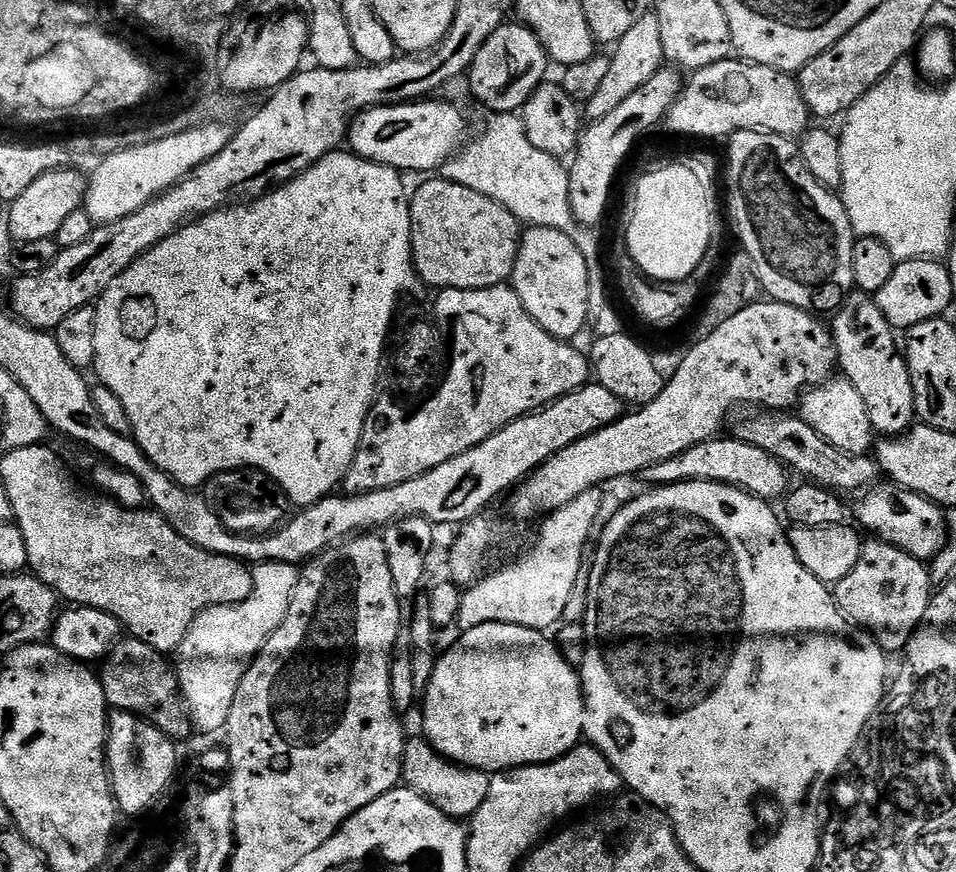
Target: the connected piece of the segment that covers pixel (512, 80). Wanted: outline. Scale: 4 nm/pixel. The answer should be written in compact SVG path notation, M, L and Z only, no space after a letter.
M505 22L482 42L482 50L474 54L474 62L468 68L466 81L472 96L485 104L492 114L516 114L532 97L534 90L545 83L544 76L550 69L548 52L536 35L519 22Z

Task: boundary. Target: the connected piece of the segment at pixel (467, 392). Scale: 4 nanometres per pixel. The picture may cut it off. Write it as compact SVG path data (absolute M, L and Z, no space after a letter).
M501 286L499 288L483 288L482 290L454 290L448 288L448 296L444 296L444 300L440 300L440 313L444 316L460 316L460 320L456 320L456 359L459 360L458 369L454 373L448 385L432 382L428 392L422 398L422 408L420 414L416 416L416 420L411 422L402 422L402 416L397 415L390 408L387 400L377 399L372 405L372 409L368 412L368 421L364 423L364 431L366 433L366 448L354 458L354 462L350 466L350 470L344 475L342 488L347 495L365 496L368 492L373 492L379 488L393 488L402 482L406 482L410 478L418 478L422 474L426 474L430 470L434 470L434 466L442 466L442 462L450 462L450 458L458 458L458 454L466 454L466 450L470 450L474 446L478 446L482 442L486 442L486 438L490 438L498 430L502 430L510 422L514 422L518 418L522 418L528 412L539 412L540 409L553 404L558 398L562 398L566 394L570 394L574 390L583 388L590 380L590 360L587 355L584 356L575 347L575 343L567 340L560 340L556 336L552 336L546 330L542 330L542 326L538 326L538 322L534 322L534 318L530 318L528 311L522 306L522 302L518 298L518 294L510 286Z

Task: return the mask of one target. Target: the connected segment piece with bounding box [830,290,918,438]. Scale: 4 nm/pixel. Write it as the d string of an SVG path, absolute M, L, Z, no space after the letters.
M856 290L840 305L831 320L830 331L832 339L836 342L839 367L842 372L844 368L843 375L852 383L854 390L858 390L858 394L862 394L862 402L866 402L866 414L870 414L873 433L881 432L879 435L884 438L904 435L909 428L917 423L916 403L905 353L902 351L901 345L900 348L896 345L897 333L892 324L886 322L886 314L882 314L882 310L869 293Z

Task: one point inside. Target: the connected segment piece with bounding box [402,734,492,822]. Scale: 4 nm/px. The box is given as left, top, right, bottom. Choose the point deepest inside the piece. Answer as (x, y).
(456, 790)

